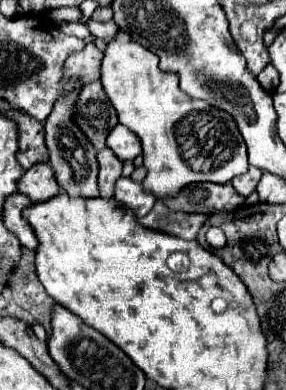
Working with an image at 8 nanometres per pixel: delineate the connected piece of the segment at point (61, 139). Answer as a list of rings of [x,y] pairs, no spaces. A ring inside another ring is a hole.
[[[78,90],[70,96],[62,96],[54,104],[54,112],[46,118],[44,130],[46,130],[46,146],[50,150],[50,166],[54,170],[58,186],[68,196],[78,198],[96,198],[98,196],[98,162],[96,162],[96,150],[90,144],[90,140],[82,134],[82,130],[76,126],[72,114],[74,114],[74,100],[78,96]]]

